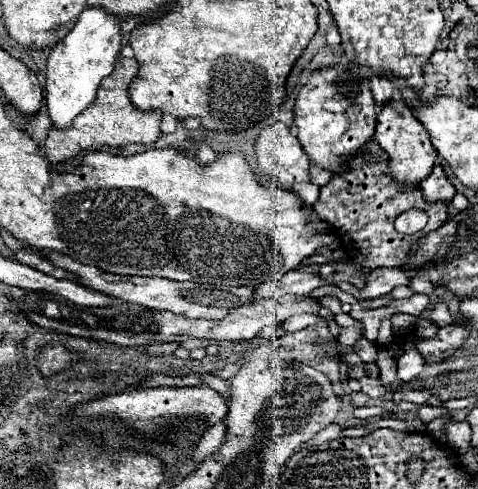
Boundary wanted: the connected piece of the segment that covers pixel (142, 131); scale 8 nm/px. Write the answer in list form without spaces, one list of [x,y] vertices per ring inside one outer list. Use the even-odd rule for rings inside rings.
[[[120,55],[114,65],[114,71],[102,81],[96,93],[96,101],[74,119],[74,125],[68,131],[50,129],[48,139],[44,143],[44,153],[52,165],[70,161],[88,149],[98,149],[98,145],[120,145],[122,147],[130,143],[152,145],[158,141],[162,113],[138,111],[128,99],[128,83],[132,81],[136,73],[138,73],[138,61],[126,59]]]

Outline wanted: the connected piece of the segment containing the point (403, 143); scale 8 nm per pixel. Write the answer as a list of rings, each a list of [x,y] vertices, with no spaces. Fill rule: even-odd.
[[[390,101],[382,107],[376,123],[376,141],[388,153],[390,175],[396,183],[402,183],[406,187],[418,187],[430,175],[438,157],[424,125],[412,115],[412,111],[402,101]]]

